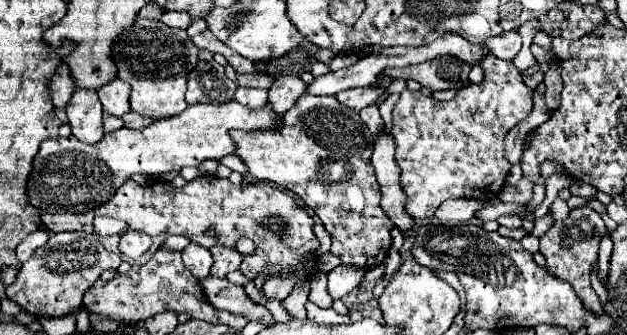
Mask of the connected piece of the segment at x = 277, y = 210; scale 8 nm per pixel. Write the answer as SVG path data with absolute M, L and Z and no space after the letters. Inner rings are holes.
M200 175L194 181L188 181L184 187L174 187L170 183L152 183L138 185L128 179L108 203L86 213L42 213L40 219L44 227L52 233L58 231L86 231L92 233L92 219L98 215L108 215L128 223L128 229L144 231L152 237L150 255L170 237L184 235L190 241L212 247L226 245L234 247L240 237L248 237L256 243L256 253L242 259L240 271L248 279L256 279L258 273L268 277L278 275L280 271L294 273L300 263L308 261L312 253L318 251L320 243L312 231L312 215L300 207L288 191L274 187L270 183L250 183L246 187L232 185L230 179L220 179L216 175ZM268 223L268 225L262 225Z

